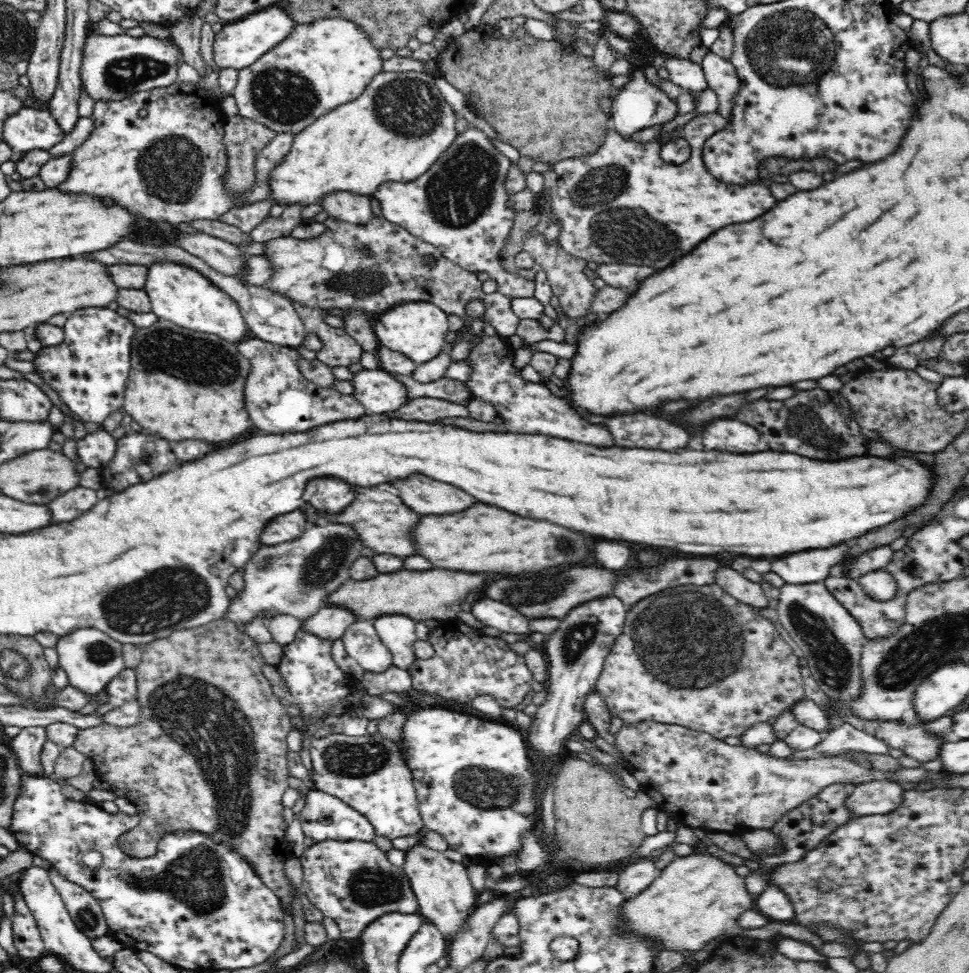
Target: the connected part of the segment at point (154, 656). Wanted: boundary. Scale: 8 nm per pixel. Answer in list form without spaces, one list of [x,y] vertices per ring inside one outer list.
[[[218,619],[211,623],[200,625],[199,627],[189,628],[171,632],[168,636],[154,640],[151,643],[141,644],[141,662],[134,668],[137,678],[137,696],[141,704],[140,720],[136,726],[128,728],[112,727],[106,724],[100,724],[92,728],[79,729],[73,747],[83,752],[87,758],[93,761],[95,772],[98,778],[102,779],[113,789],[123,790],[128,795],[128,800],[137,807],[137,814],[140,815],[140,822],[136,828],[125,832],[119,836],[119,847],[128,856],[136,858],[154,856],[157,853],[157,844],[160,838],[166,833],[174,831],[200,831],[206,834],[212,834],[219,842],[230,845],[234,850],[241,854],[248,863],[256,867],[257,875],[263,880],[263,883],[274,891],[281,904],[290,905],[292,898],[292,887],[284,875],[284,864],[287,860],[294,857],[286,841],[286,824],[282,820],[282,798],[288,786],[288,759],[286,756],[287,736],[292,732],[290,725],[290,716],[286,713],[286,703],[281,696],[271,688],[271,682],[262,673],[264,658],[261,658],[258,651],[258,645],[244,632],[239,632],[234,623],[226,619]]]

